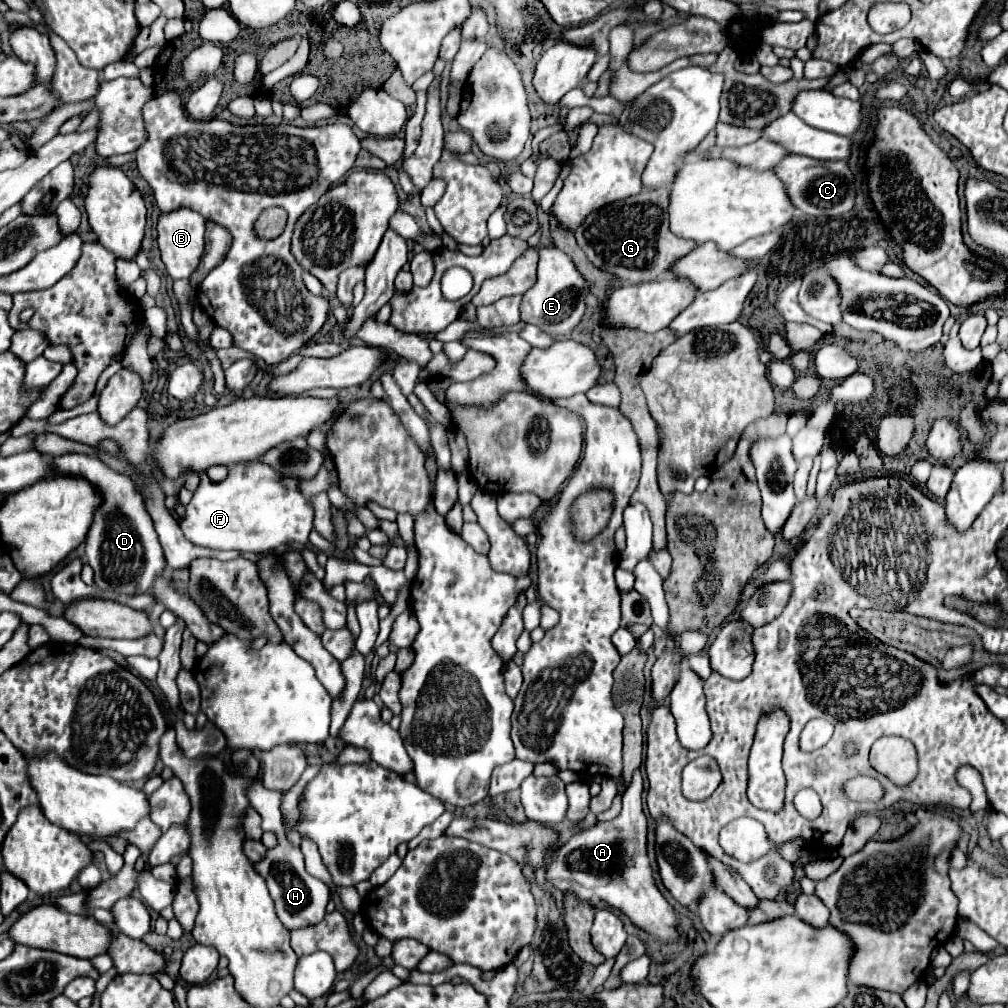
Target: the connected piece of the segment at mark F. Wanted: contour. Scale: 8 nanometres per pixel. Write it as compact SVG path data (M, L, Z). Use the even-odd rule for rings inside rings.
M255 460L229 466L229 476L219 484L201 474L201 486L185 506L179 528L189 542L203 548L261 554L291 540L309 544L307 536L313 528L313 510L307 498L297 490L297 480L275 480L275 470Z

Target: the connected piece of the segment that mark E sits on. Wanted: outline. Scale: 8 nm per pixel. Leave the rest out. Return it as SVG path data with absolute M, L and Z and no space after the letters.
M539 246L537 282L523 296L521 320L539 326L553 338L569 336L585 314L585 296L587 284L583 282L583 276L577 272L571 258L567 258L567 254L561 252L557 246Z

